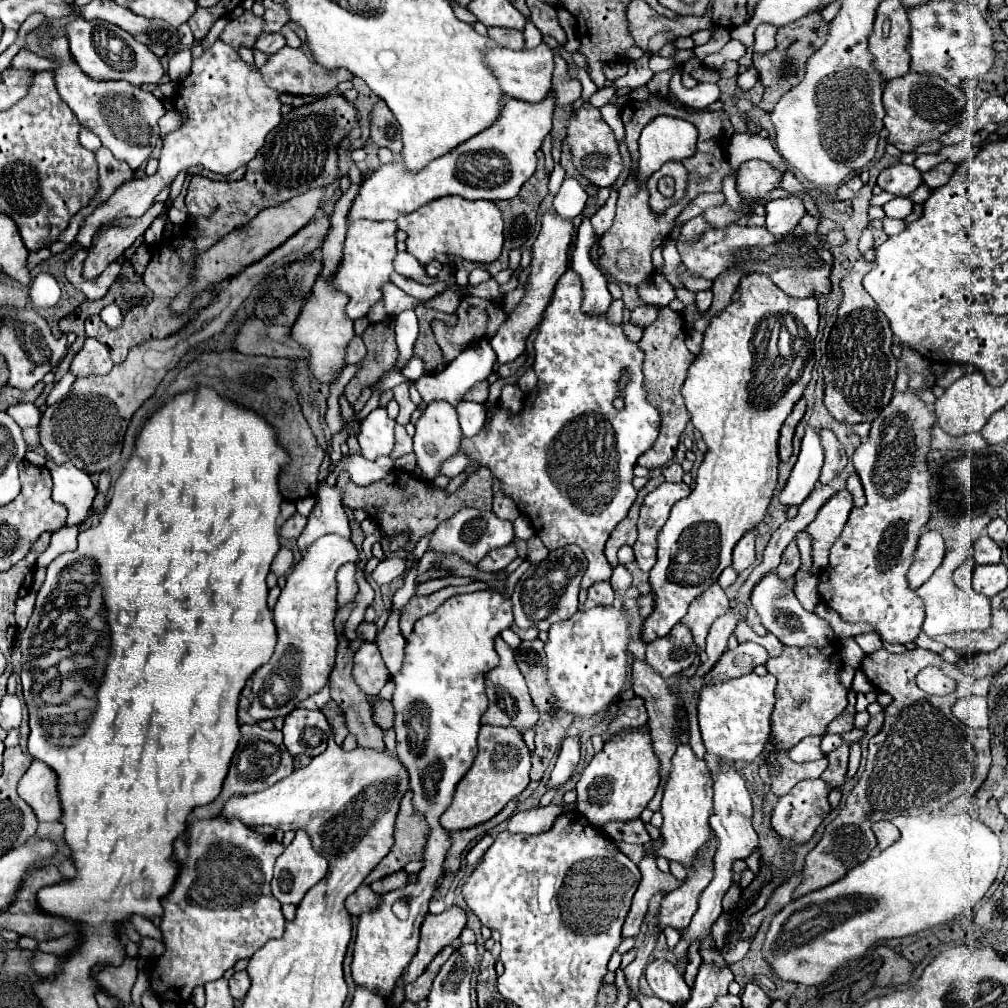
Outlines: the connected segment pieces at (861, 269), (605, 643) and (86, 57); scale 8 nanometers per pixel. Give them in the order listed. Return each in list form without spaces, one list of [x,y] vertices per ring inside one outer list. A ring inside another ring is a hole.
[[[863,256],[855,262],[853,270],[849,272],[849,276],[843,278],[841,286],[843,286],[843,302],[839,306],[839,316],[837,322],[831,330],[829,342],[827,342],[827,364],[825,364],[825,406],[829,410],[829,414],[837,420],[837,422],[847,422],[847,424],[859,424],[859,422],[873,422],[875,414],[879,414],[879,410],[883,406],[887,406],[887,402],[891,402],[893,398],[893,382],[895,382],[895,374],[897,374],[897,360],[891,354],[891,344],[893,344],[893,332],[889,328],[887,318],[879,312],[877,304],[873,302],[873,298],[867,294],[867,290],[863,288],[863,278],[865,274],[871,272],[871,268],[875,266],[875,262],[867,262]]]
[[[609,606],[609,608],[591,608],[579,610],[567,622],[557,622],[549,630],[549,642],[545,644],[547,652],[547,680],[557,696],[557,702],[563,710],[571,712],[573,716],[593,716],[605,710],[615,698],[621,694],[621,688],[627,680],[627,644],[629,644],[629,618],[625,616],[623,606]]]
[[[73,18],[67,28],[69,48],[79,64],[79,68],[93,80],[125,80],[133,86],[143,84],[159,84],[165,70],[159,58],[141,42],[135,42],[131,34],[119,30],[119,26],[111,26],[109,22],[83,22],[81,18]]]

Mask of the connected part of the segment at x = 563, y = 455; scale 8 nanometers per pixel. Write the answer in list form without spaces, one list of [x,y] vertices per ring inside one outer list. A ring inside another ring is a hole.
[[[571,268],[559,278],[559,282],[557,282],[557,286],[555,286],[555,296],[553,296],[549,308],[545,310],[543,322],[541,322],[539,328],[537,328],[537,338],[535,338],[535,342],[533,342],[533,348],[535,348],[535,374],[537,374],[537,390],[535,390],[535,402],[533,402],[533,406],[531,406],[529,410],[519,412],[519,414],[509,414],[509,412],[505,412],[501,406],[497,406],[497,410],[491,414],[489,422],[483,426],[483,430],[481,430],[479,434],[475,434],[475,436],[471,436],[471,438],[465,438],[465,436],[463,436],[463,438],[461,438],[461,452],[469,458],[469,464],[467,464],[465,470],[473,468],[473,464],[477,464],[479,468],[485,468],[485,466],[487,466],[487,468],[491,470],[493,478],[497,478],[497,480],[501,482],[501,492],[503,492],[503,496],[511,498],[511,500],[517,504],[519,512],[521,512],[525,518],[531,520],[531,524],[533,524],[533,528],[535,528],[535,534],[543,540],[543,544],[545,544],[549,550],[555,550],[555,548],[561,548],[561,546],[567,546],[567,544],[577,544],[577,546],[581,546],[583,552],[585,552],[585,556],[587,556],[587,562],[589,562],[589,566],[587,566],[587,570],[585,570],[585,576],[583,576],[583,582],[581,582],[581,588],[587,590],[589,586],[593,586],[593,584],[597,584],[597,582],[601,582],[601,580],[609,580],[609,578],[611,578],[613,566],[611,566],[611,564],[607,562],[607,558],[605,558],[605,552],[603,552],[603,550],[605,550],[605,542],[607,542],[609,534],[613,532],[613,528],[627,516],[631,504],[633,504],[635,498],[637,498],[637,490],[635,490],[633,484],[631,484],[631,480],[633,480],[633,468],[635,468],[637,458],[653,446],[653,442],[655,442],[655,438],[657,438],[657,434],[659,434],[659,418],[661,418],[661,416],[659,416],[657,408],[651,406],[651,404],[647,402],[647,394],[645,394],[645,390],[643,390],[643,374],[641,374],[643,352],[637,348],[637,344],[633,344],[633,342],[629,342],[629,340],[625,338],[621,326],[611,326],[609,322],[605,322],[605,316],[591,318],[591,316],[587,316],[587,314],[581,312],[581,280],[579,280],[579,276],[577,276]],[[625,370],[629,372],[629,380],[627,380],[627,386],[621,388],[619,382],[621,382],[621,376],[623,376]],[[617,396],[625,398],[625,408],[623,408],[623,410],[615,410],[615,406],[613,406],[613,400],[615,400]]]

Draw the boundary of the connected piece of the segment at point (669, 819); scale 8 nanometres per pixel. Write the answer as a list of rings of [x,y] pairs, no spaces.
[[[681,744],[677,746],[677,752],[673,756],[673,770],[665,786],[663,802],[661,802],[661,814],[663,814],[663,826],[661,826],[661,836],[663,836],[663,846],[655,852],[657,856],[665,856],[667,860],[677,860],[683,866],[693,866],[697,860],[695,854],[701,850],[707,840],[711,840],[713,832],[709,828],[709,816],[711,816],[711,770],[705,760],[699,760],[691,746]]]

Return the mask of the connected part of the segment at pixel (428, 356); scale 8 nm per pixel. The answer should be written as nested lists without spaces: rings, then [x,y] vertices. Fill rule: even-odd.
[[[419,306],[417,308],[417,318],[419,319],[419,336],[416,340],[416,356],[421,357],[421,360],[423,360],[425,374],[433,374],[433,372],[439,374],[445,368],[445,362],[443,362],[441,348],[437,346],[429,324],[431,324],[433,318],[437,318],[447,326],[455,326],[458,320],[457,314],[441,314],[441,312],[435,312],[435,310]]]

